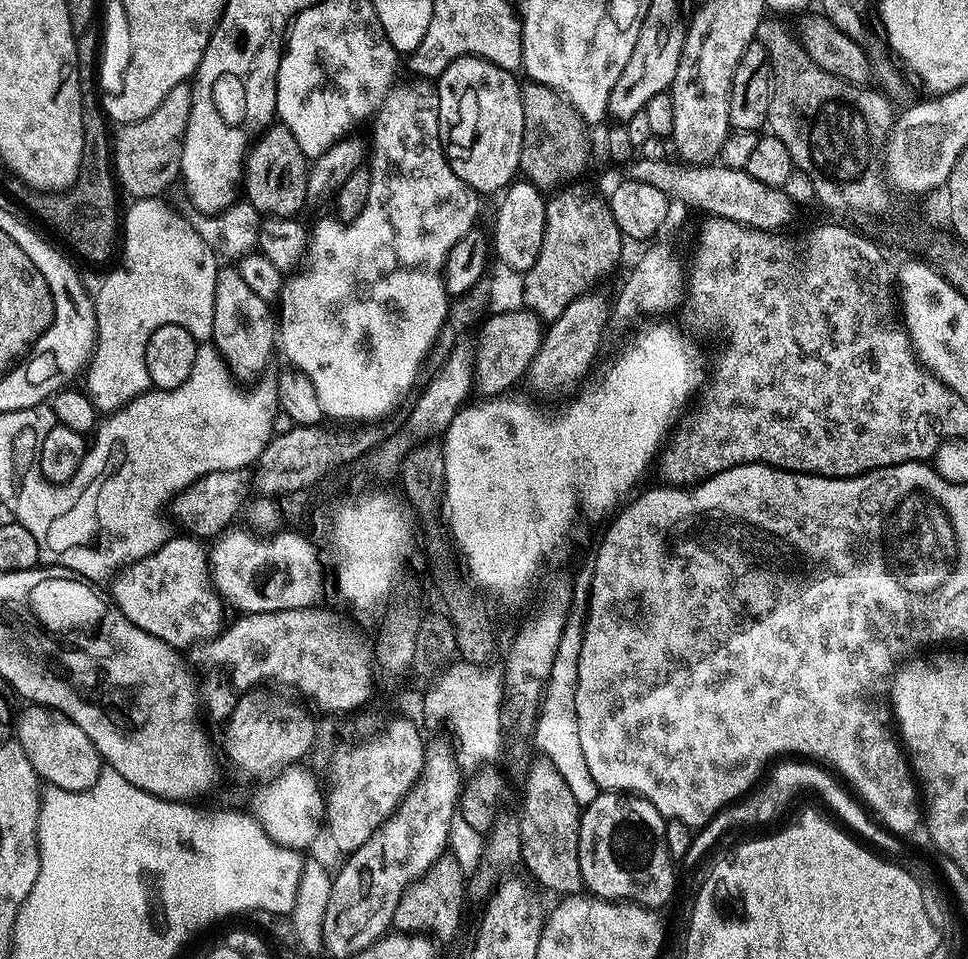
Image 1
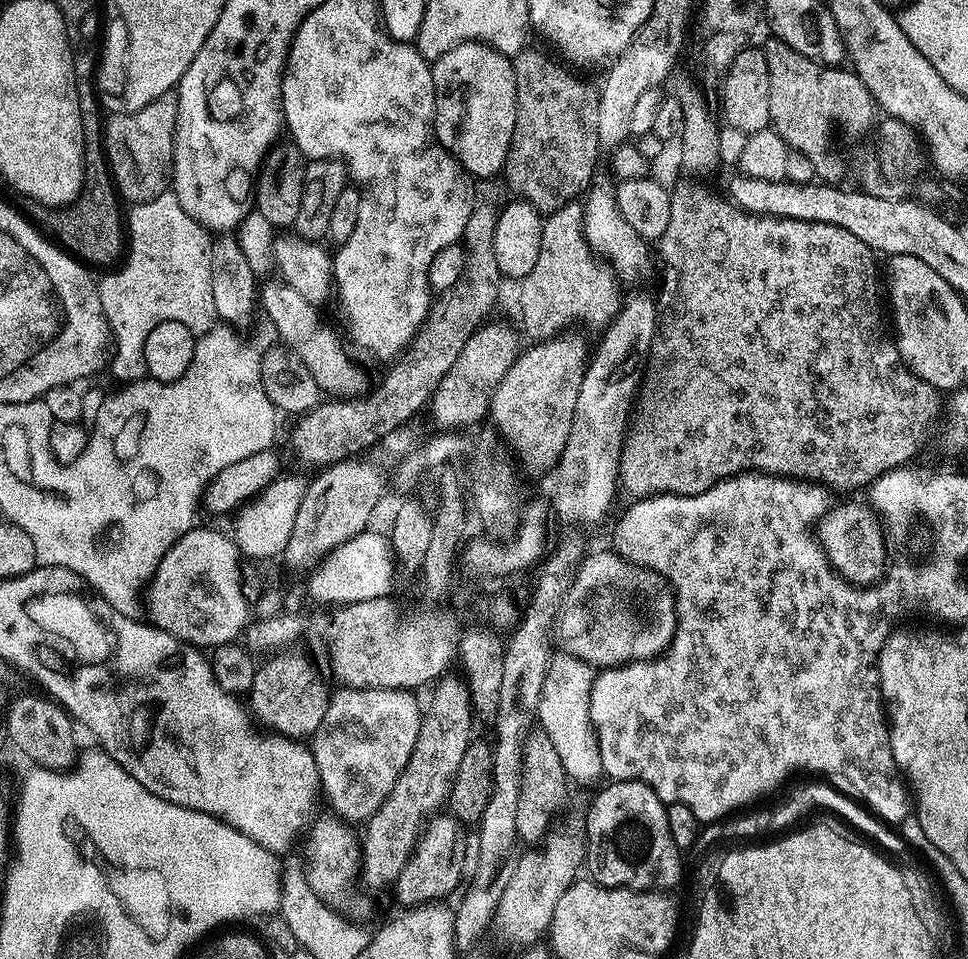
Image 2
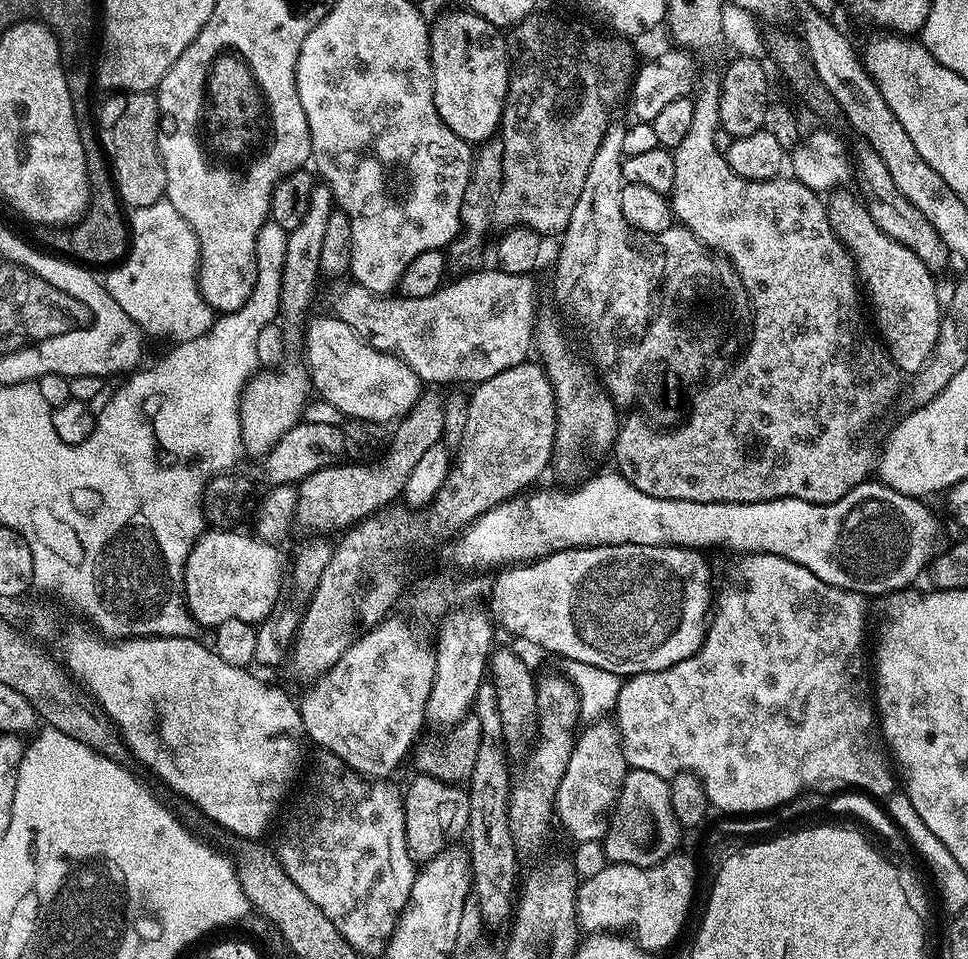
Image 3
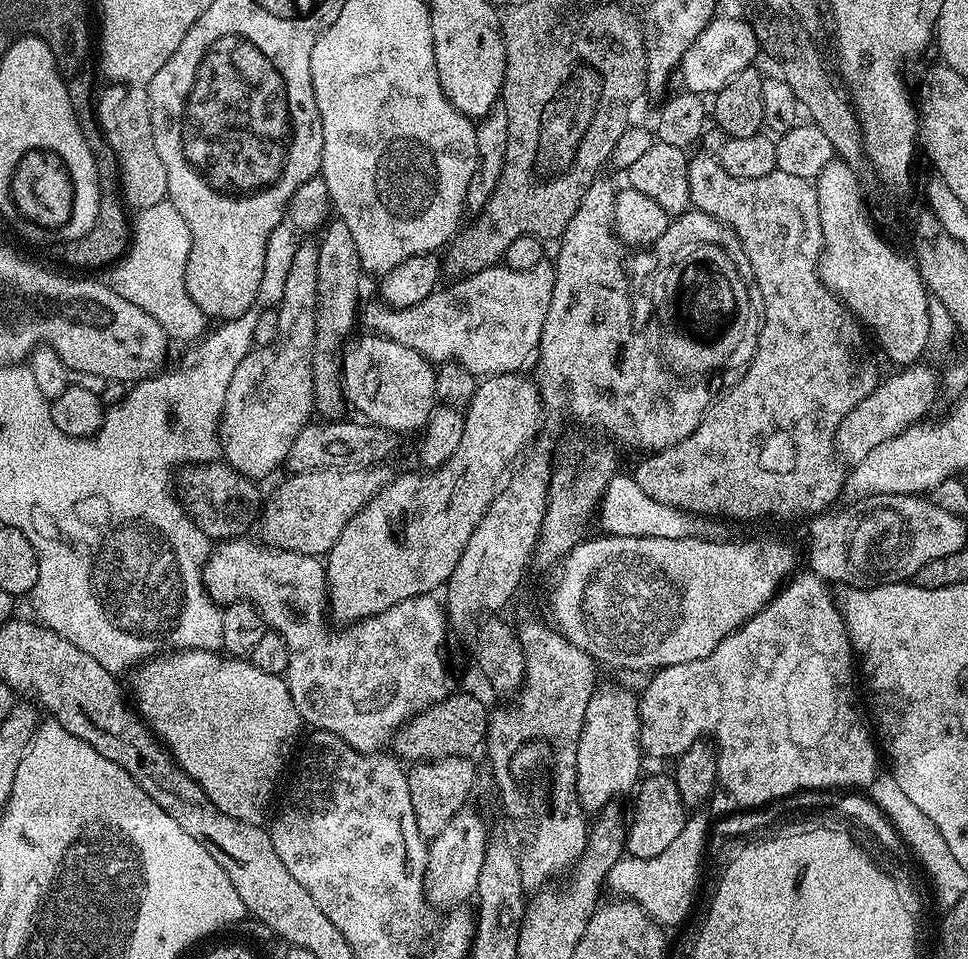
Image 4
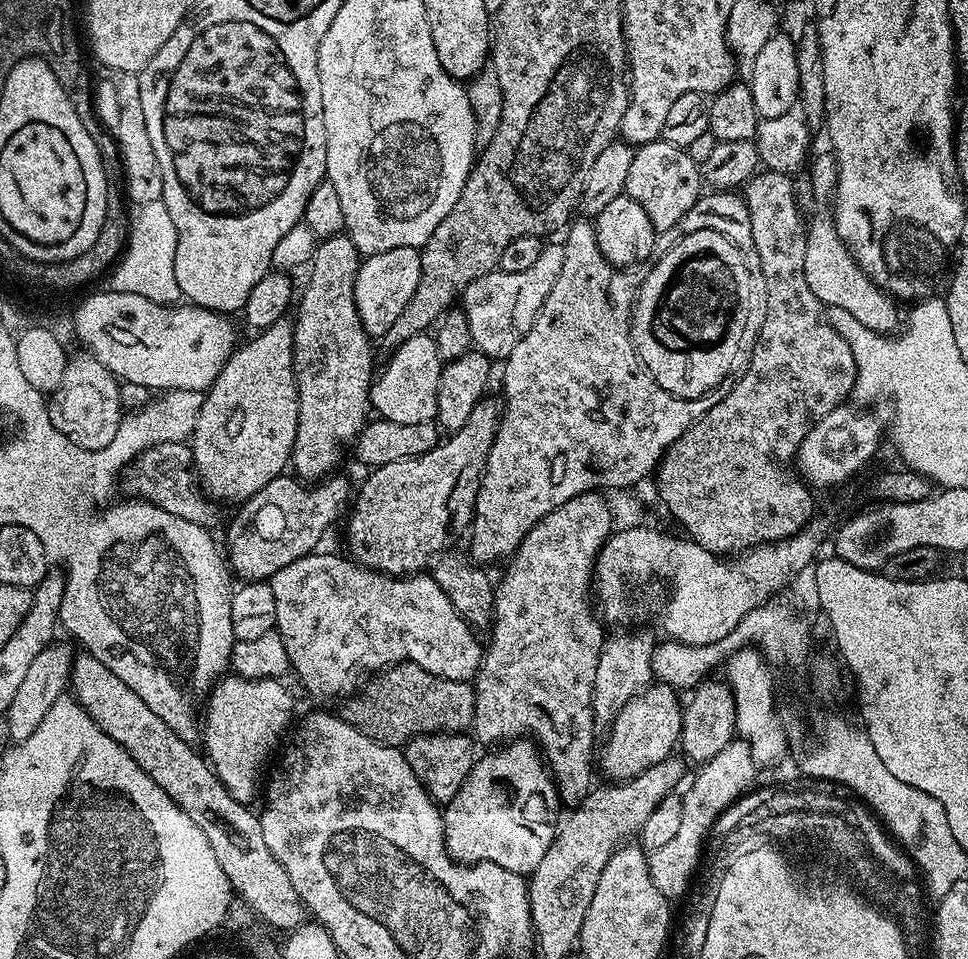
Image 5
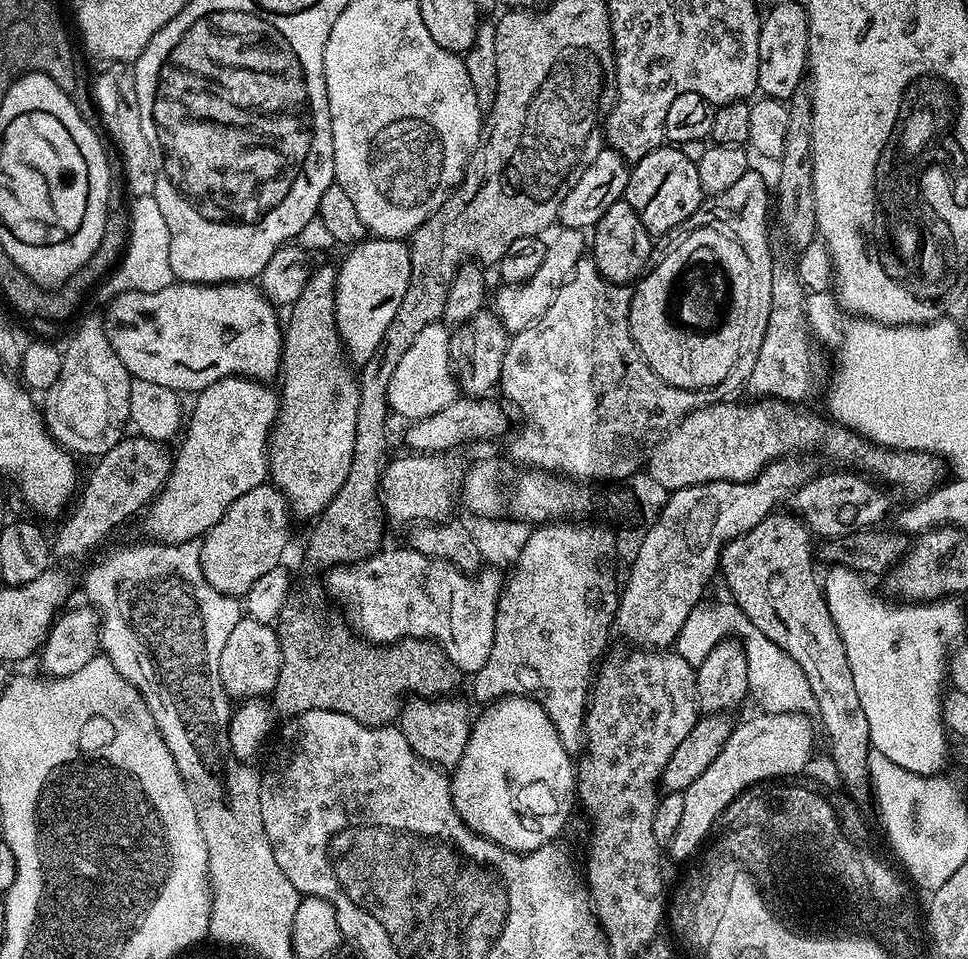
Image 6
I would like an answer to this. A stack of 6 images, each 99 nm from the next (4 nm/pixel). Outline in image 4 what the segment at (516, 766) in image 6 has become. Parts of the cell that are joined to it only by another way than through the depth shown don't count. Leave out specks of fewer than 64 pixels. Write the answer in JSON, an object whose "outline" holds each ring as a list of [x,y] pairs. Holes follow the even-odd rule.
{"outline":[[[465,810],[450,820],[442,834],[431,837],[428,844],[428,865],[424,871],[424,894],[433,909],[456,910],[459,904],[476,895],[476,883],[482,868],[484,851],[490,834],[484,829],[484,820],[476,812]]]}

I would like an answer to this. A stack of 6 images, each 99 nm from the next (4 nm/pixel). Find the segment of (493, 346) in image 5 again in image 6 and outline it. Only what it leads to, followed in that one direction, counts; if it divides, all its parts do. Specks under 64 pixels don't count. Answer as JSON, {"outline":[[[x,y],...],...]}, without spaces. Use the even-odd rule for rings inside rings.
{"outline":[[[561,227],[556,241],[551,241],[546,250],[546,258],[542,258],[542,266],[538,266],[538,274],[527,280],[525,284],[501,287],[496,296],[496,312],[500,315],[499,323],[505,333],[515,334],[528,328],[554,302],[558,290],[572,277],[574,266],[586,256],[586,232],[583,228]]]}

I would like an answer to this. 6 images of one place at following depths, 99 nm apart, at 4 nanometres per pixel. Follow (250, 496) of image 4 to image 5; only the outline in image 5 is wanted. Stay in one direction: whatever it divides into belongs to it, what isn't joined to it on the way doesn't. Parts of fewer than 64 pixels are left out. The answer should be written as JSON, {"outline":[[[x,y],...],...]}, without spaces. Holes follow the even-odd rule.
{"outline":[[[171,440],[146,449],[131,463],[125,478],[129,495],[149,501],[175,517],[182,517],[207,528],[214,528],[220,518],[217,510],[219,507],[213,501],[204,502],[194,490],[196,482],[192,467],[192,449],[185,441]]]}

